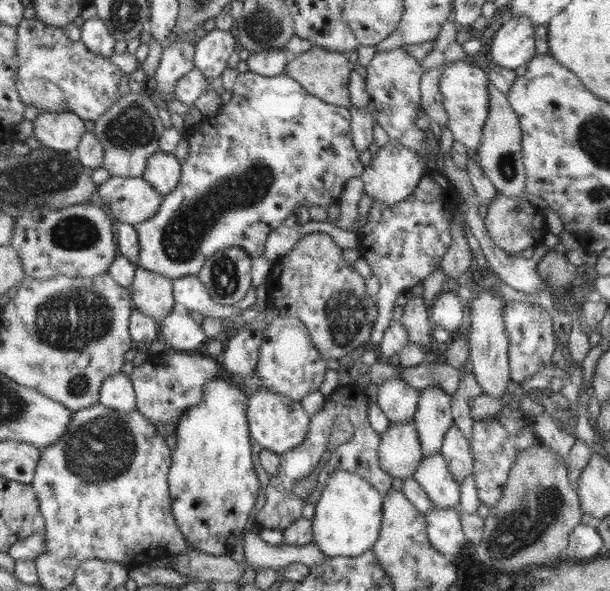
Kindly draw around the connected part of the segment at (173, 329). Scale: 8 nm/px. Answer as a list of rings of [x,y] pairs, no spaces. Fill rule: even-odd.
[[[179,308],[170,312],[160,326],[167,347],[173,351],[203,350],[209,341],[202,326],[189,313]]]

